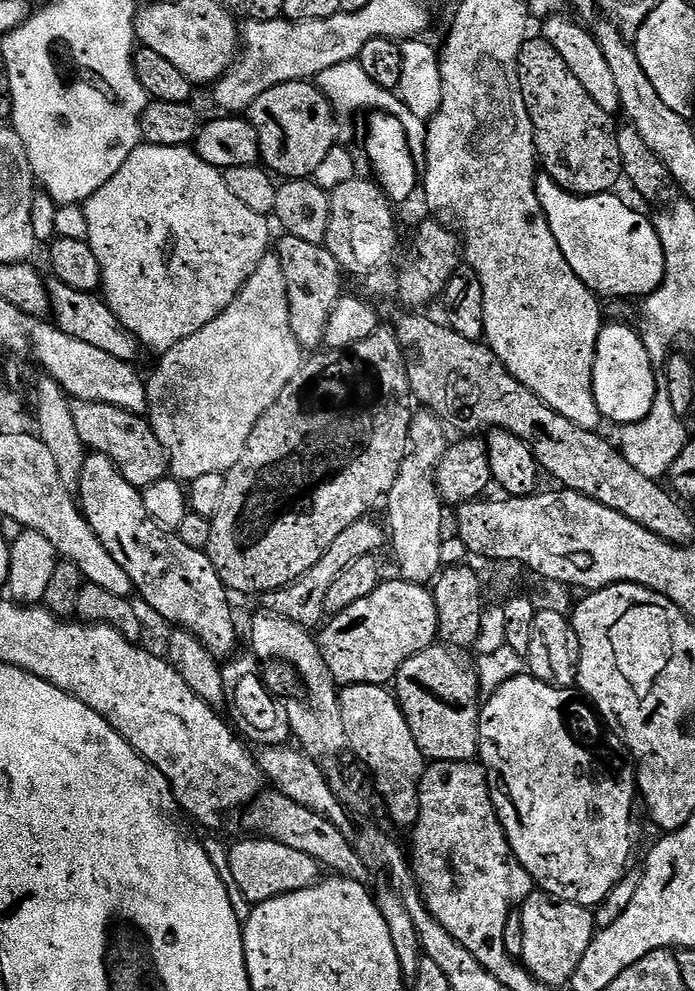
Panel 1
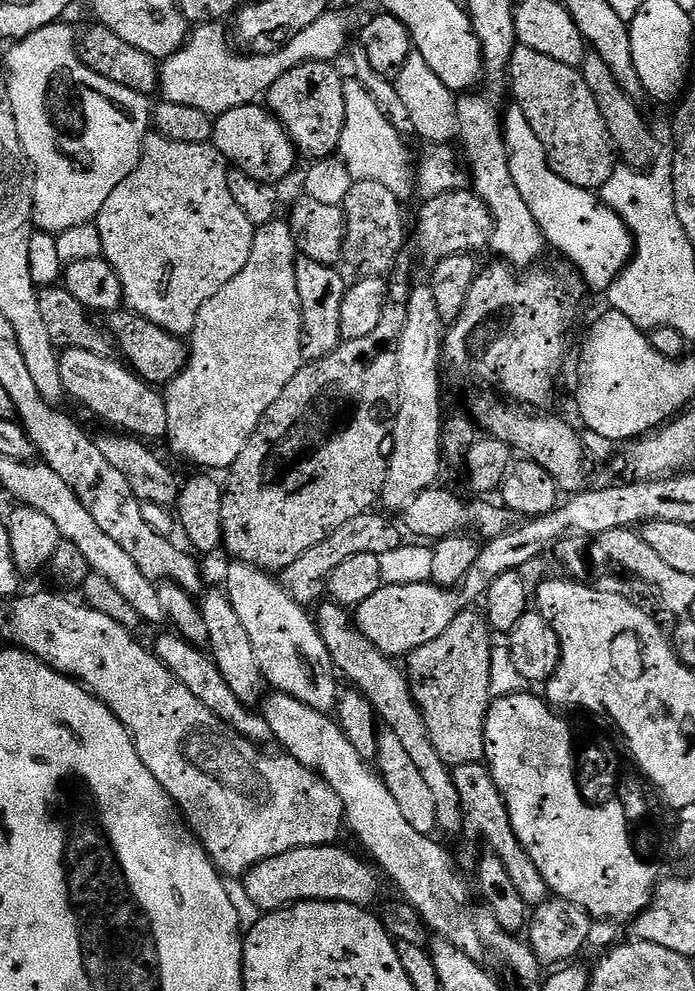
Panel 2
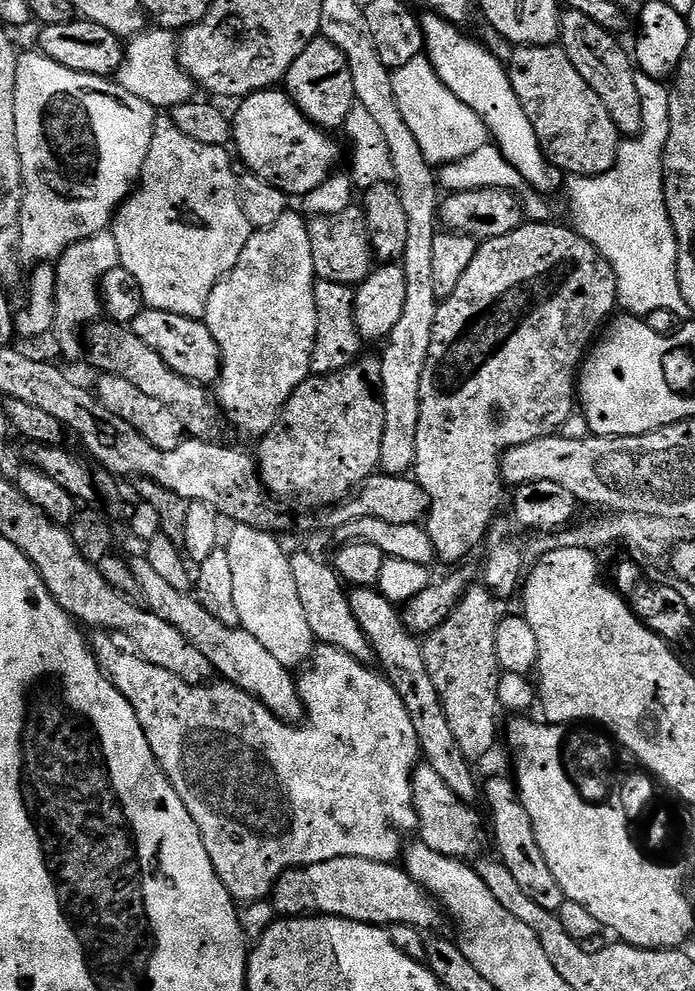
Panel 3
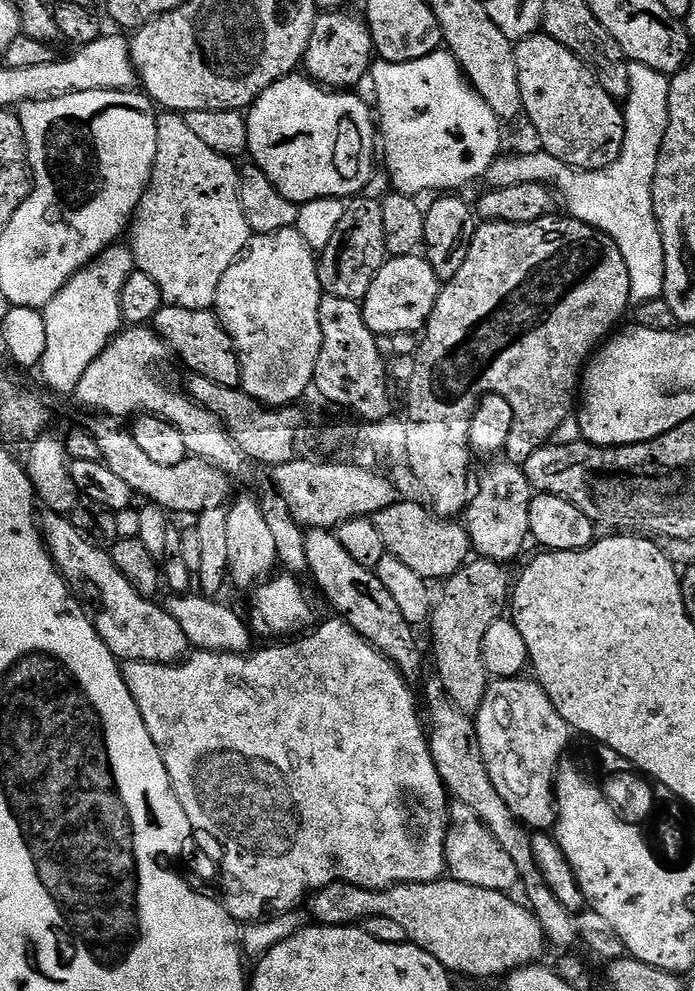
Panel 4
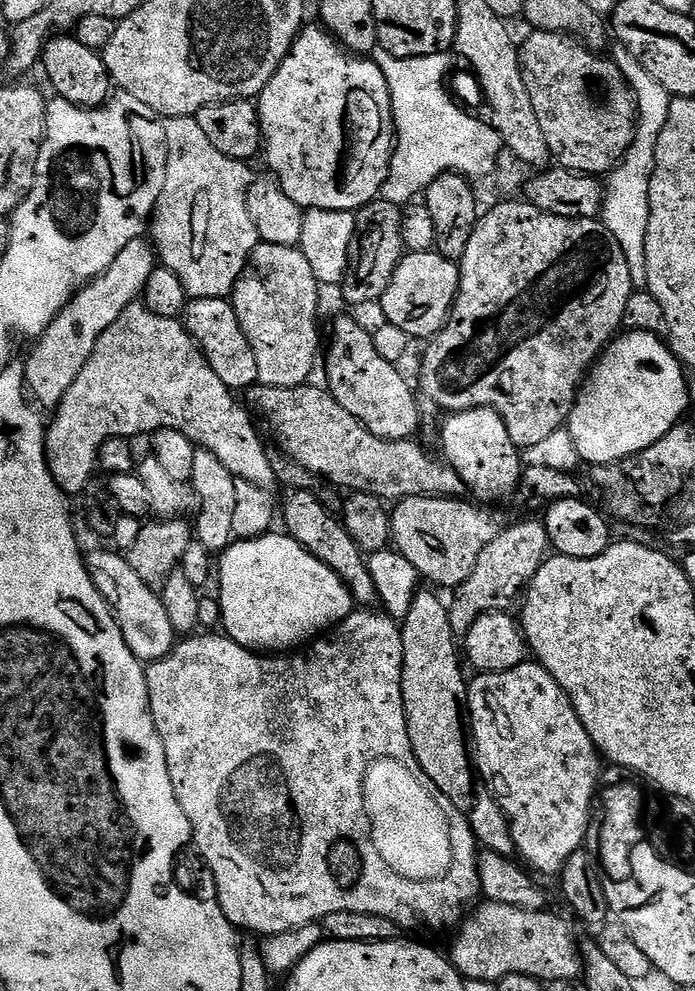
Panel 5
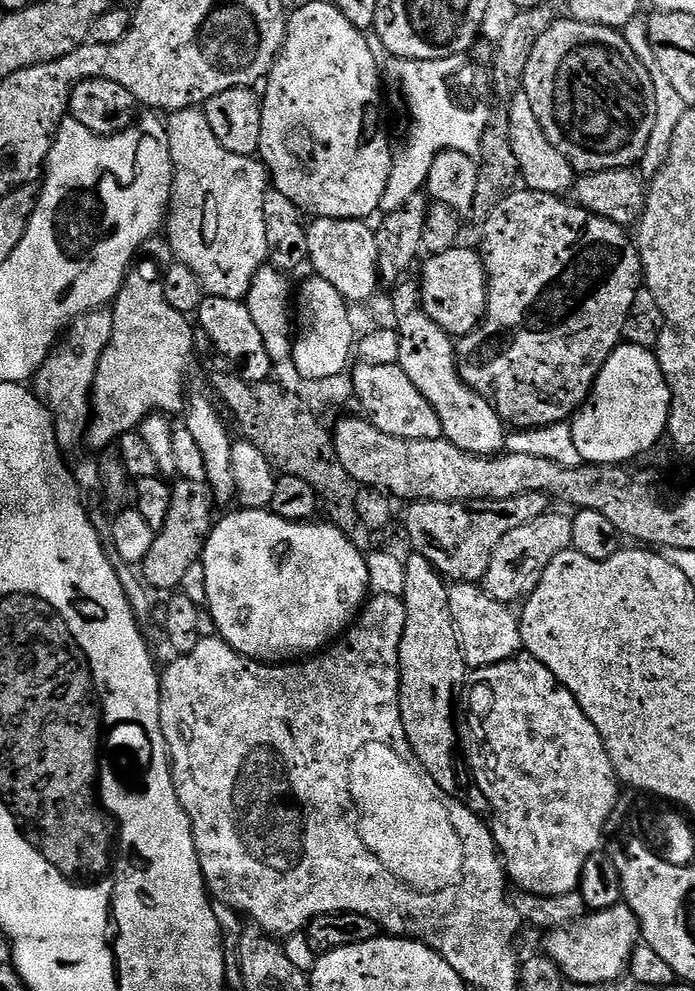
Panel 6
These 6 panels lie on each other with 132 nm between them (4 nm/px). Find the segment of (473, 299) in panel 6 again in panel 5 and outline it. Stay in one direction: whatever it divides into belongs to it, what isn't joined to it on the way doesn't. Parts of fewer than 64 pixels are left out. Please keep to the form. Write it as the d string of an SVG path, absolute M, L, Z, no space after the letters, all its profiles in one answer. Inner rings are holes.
M438 251L408 252L390 278L386 294L379 300L387 323L404 331L409 338L416 336L421 342L437 336L452 315L456 295L460 293L460 265L448 260Z

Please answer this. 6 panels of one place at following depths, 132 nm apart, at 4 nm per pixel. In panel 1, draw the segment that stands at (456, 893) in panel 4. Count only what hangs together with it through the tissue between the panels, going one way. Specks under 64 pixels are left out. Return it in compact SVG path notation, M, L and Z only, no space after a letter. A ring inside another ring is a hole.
M263 838L248 839L252 840L238 841L232 849L227 849L226 855L230 862L230 874L234 874L234 882L253 906L282 894L309 888L321 879L322 865L320 861L310 858L310 854L302 854L291 846L282 846L282 842Z

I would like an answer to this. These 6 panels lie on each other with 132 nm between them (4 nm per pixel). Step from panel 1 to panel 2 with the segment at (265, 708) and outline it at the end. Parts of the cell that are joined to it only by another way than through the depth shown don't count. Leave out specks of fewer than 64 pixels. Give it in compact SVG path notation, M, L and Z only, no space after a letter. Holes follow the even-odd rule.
M209 587L203 593L198 602L202 610L202 618L206 622L207 647L210 649L210 655L216 661L218 670L222 670L222 678L226 678L230 690L238 694L240 701L249 706L259 705L266 696L266 691L264 692L266 681L264 671L258 666L254 645L250 643L250 633L238 618L238 613L234 610L227 591L223 587L211 588Z

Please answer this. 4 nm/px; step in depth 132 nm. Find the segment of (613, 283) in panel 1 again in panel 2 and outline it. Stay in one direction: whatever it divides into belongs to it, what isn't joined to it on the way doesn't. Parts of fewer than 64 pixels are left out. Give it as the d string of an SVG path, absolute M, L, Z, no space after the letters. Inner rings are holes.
M509 107L503 113L502 119L504 141L508 147L510 176L514 178L514 184L518 186L518 194L526 198L526 206L530 206L530 214L534 214L534 222L538 222L545 241L551 247L553 244L569 260L565 261L580 273L580 279L591 291L593 288L600 294L607 293L608 287L623 274L624 267L629 264L634 255L634 241L628 223L609 204L605 204L595 191L574 186L566 182L566 178L558 178L558 174L554 174L546 150L542 142L538 142L538 134L534 134L534 126L530 126L530 118L526 118L526 114L522 114L520 108Z

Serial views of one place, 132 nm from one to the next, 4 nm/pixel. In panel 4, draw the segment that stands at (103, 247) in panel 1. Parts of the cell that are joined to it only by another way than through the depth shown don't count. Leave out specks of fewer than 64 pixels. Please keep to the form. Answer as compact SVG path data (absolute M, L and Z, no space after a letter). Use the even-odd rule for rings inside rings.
M161 111L156 118L158 126L158 154L148 188L138 202L130 225L130 247L139 271L150 274L158 282L158 290L165 304L182 306L186 310L209 310L215 305L218 282L222 274L248 247L254 233L242 214L238 198L238 168L229 157L218 154L200 141L186 126L178 112Z

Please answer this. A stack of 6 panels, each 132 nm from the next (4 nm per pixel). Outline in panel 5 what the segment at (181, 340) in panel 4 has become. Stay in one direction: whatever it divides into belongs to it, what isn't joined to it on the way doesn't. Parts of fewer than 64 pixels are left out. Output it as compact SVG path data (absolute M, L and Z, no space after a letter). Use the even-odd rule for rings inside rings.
M192 298L184 307L182 317L184 328L194 338L202 350L210 370L226 382L233 390L247 390L258 381L258 361L254 359L254 350L238 322L238 314L228 298Z

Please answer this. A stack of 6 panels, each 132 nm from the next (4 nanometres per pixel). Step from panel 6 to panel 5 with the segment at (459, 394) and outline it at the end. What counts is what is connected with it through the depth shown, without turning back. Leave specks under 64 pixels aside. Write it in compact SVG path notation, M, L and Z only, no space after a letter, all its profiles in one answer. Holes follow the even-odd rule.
M468 408L465 412L454 412L443 417L444 425L440 428L440 444L444 447L443 459L464 480L465 489L473 492L480 502L504 500L522 480L521 449L512 440L509 421L504 420L493 408Z

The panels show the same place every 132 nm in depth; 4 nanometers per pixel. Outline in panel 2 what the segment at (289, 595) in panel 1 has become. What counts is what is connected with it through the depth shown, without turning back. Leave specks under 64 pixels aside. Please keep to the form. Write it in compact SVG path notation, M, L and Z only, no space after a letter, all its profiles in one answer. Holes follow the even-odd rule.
M373 510L358 514L358 518L350 518L350 522L346 522L346 526L338 526L338 530L334 530L334 534L330 534L330 538L318 542L318 546L306 550L306 554L302 554L302 558L290 562L290 566L286 566L283 572L279 573L278 579L281 586L299 604L316 606L325 599L330 574L334 574L334 569L341 562L346 562L346 558L351 558L353 554L366 554L367 552L380 557L389 553L390 550L397 550L402 544L401 529L398 524L398 529L396 529L394 521L387 520L378 513L379 511Z

